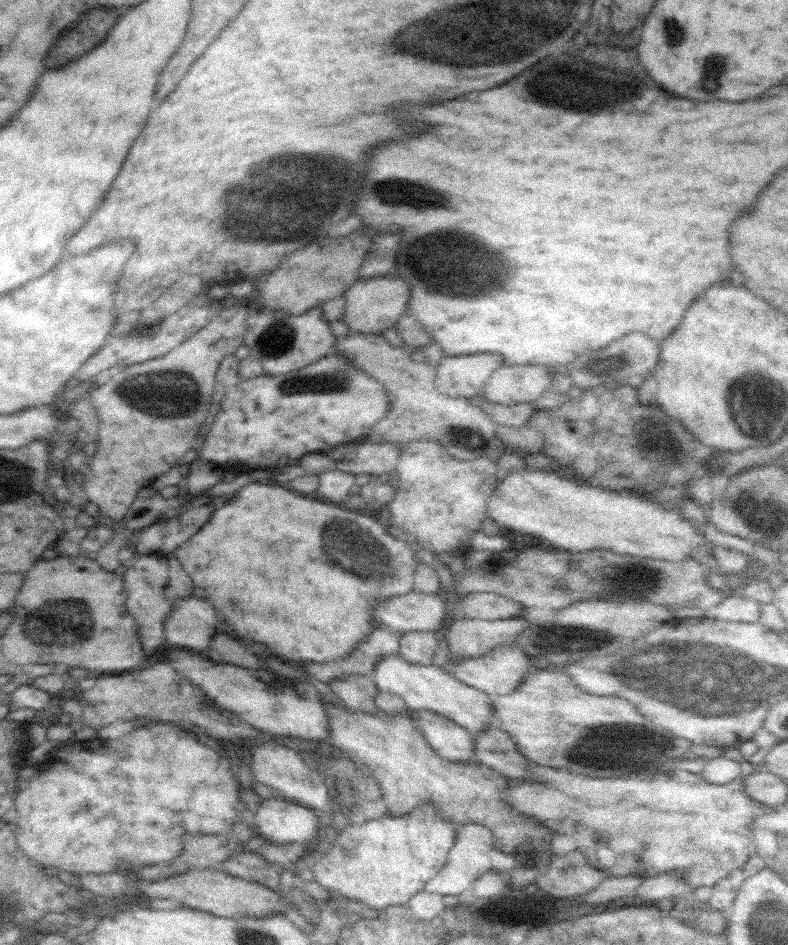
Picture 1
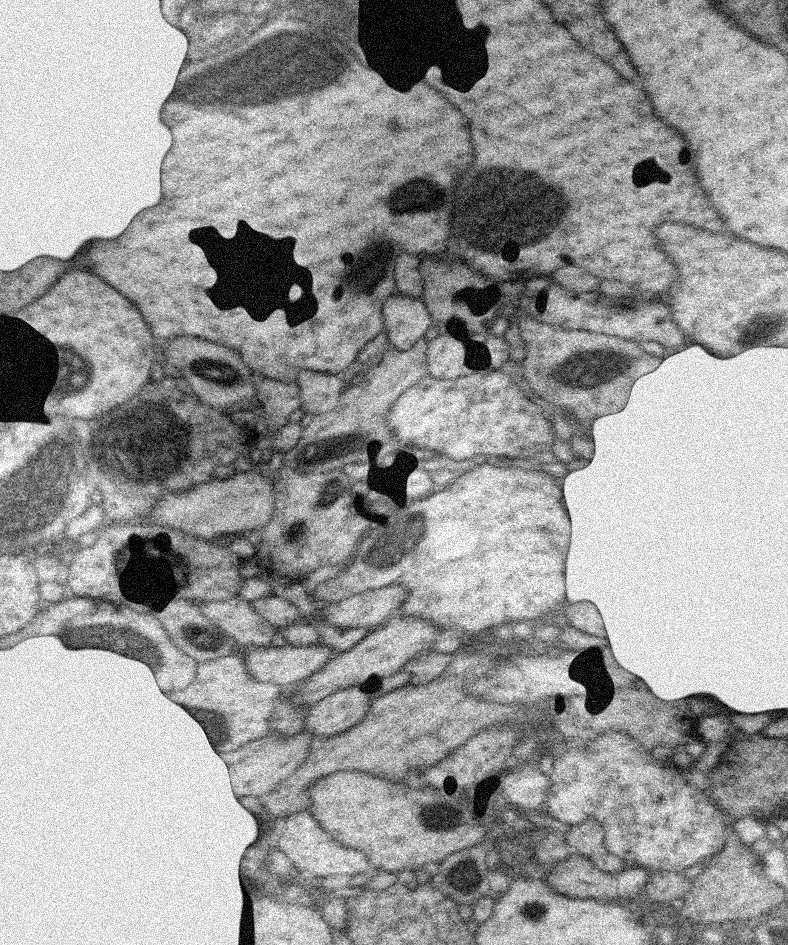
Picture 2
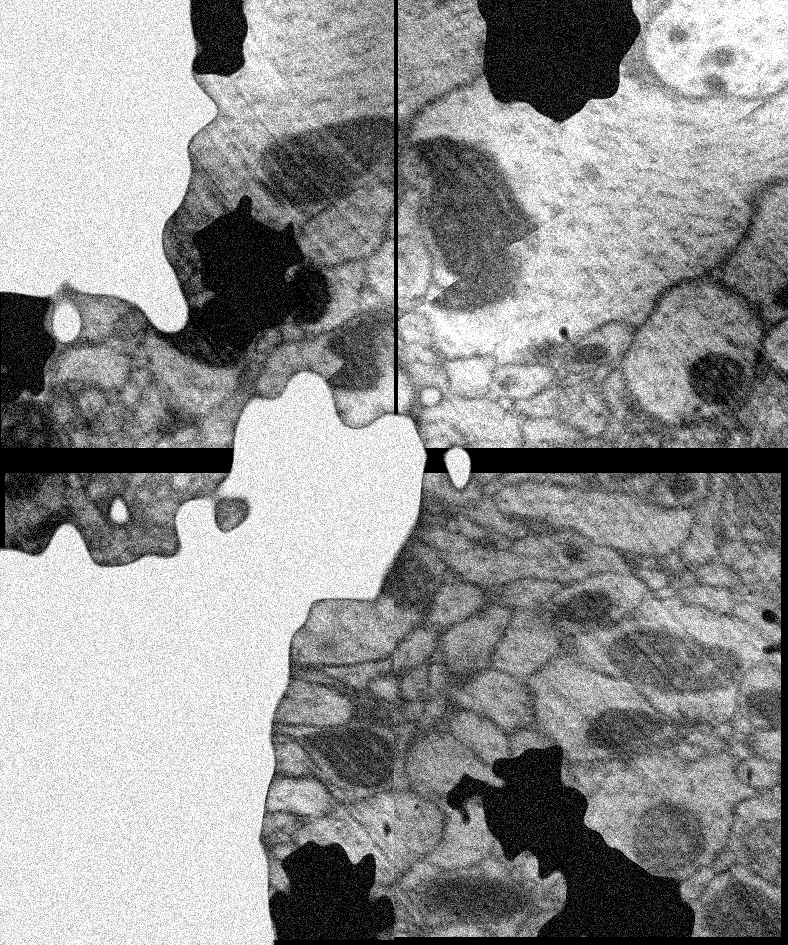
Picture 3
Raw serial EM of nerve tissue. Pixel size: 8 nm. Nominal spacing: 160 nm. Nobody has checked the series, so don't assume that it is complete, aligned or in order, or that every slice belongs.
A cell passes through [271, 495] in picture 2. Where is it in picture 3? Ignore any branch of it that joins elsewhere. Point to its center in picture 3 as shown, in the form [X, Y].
[626, 524]

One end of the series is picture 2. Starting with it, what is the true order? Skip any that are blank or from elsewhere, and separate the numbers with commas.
2, 1, 3

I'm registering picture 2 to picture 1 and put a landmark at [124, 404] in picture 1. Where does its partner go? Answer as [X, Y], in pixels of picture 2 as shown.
[619, 379]

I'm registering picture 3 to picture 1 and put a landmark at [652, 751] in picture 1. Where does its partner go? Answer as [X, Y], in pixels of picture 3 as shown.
[627, 736]

